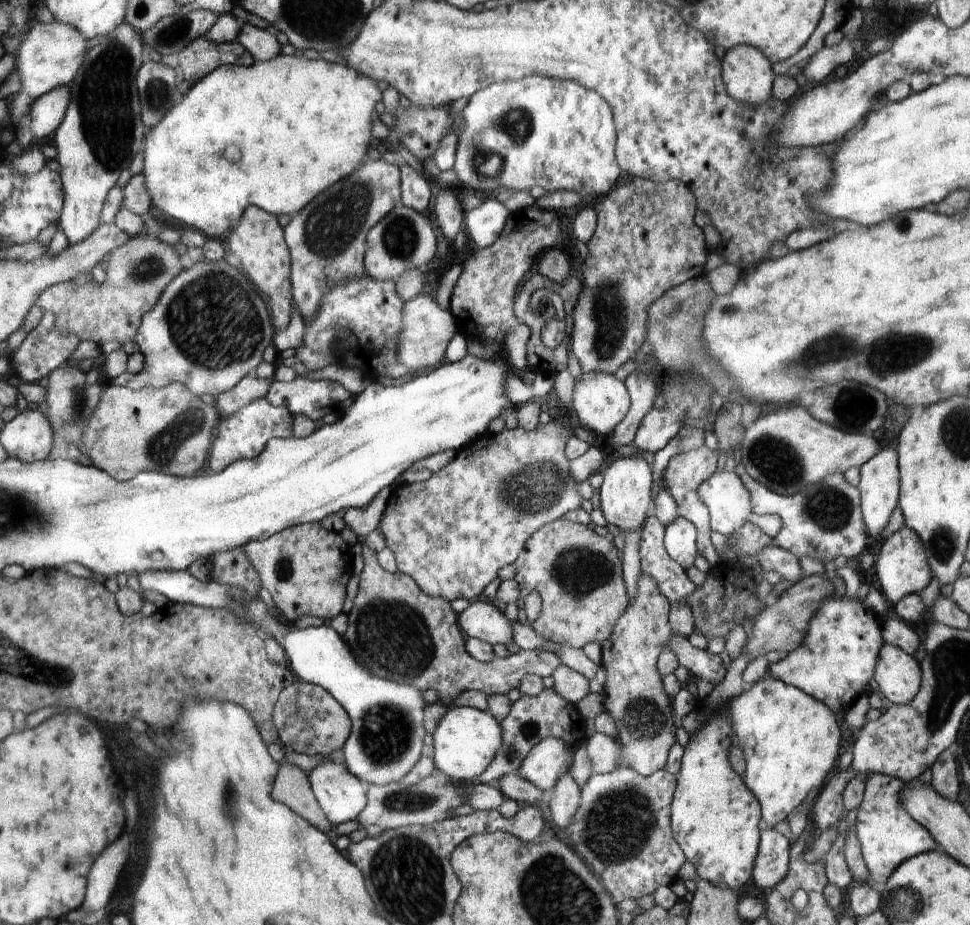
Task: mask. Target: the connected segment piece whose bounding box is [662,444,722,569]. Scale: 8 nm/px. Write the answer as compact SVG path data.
M704 444L696 450L680 453L672 457L662 478L663 486L670 491L676 501L678 516L688 519L697 526L698 552L701 552L702 556L708 560L712 569L720 564L722 557L716 552L710 540L712 518L709 516L709 508L702 502L697 490L700 484L716 473L716 462L719 462L718 458L716 458L716 450L714 452L708 450L708 447Z

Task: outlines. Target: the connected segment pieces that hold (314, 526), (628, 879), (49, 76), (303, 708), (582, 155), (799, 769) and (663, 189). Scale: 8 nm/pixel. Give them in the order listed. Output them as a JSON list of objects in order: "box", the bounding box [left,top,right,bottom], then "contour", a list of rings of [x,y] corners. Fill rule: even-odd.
[{"box":[243,522,354,623],"contour":[[[320,522],[304,523],[280,532],[280,552],[278,552],[278,536],[270,536],[270,540],[253,540],[245,543],[243,548],[253,567],[261,576],[262,589],[268,590],[280,616],[290,623],[297,623],[301,616],[317,616],[334,618],[346,612],[346,600],[350,600],[350,580],[354,580],[354,552],[339,530],[322,530]]]},{"box":[566,765,684,904],"contour":[[[630,765],[618,767],[609,773],[591,774],[590,778],[581,788],[581,797],[577,811],[572,816],[566,832],[571,846],[578,852],[578,856],[582,857],[582,860],[586,860],[586,864],[590,864],[590,868],[594,868],[594,872],[602,879],[602,884],[605,884],[605,887],[610,891],[610,896],[613,896],[614,902],[620,904],[620,902],[626,899],[636,900],[646,896],[646,894],[653,895],[658,887],[670,886],[670,882],[676,878],[680,866],[684,864],[684,853],[682,852],[681,845],[677,843],[672,829],[671,803],[673,802],[673,795],[676,794],[676,788],[677,775],[670,773],[667,768],[661,768],[660,771],[653,772],[652,775],[642,776],[641,773],[636,772]]]},{"box":[16,19,90,99],"contour":[[[37,19],[28,35],[23,35],[22,45],[17,50],[16,70],[22,82],[21,92],[38,99],[55,88],[72,85],[85,66],[90,39],[79,28],[58,20],[45,24]]]},{"box":[273,678,351,755],"contour":[[[295,678],[294,682],[281,692],[276,710],[273,712],[273,723],[280,733],[280,744],[284,750],[302,754],[339,755],[351,733],[351,720],[345,708],[342,708],[342,705],[327,690],[317,684],[304,682],[300,678]]]},{"box":[453,76,620,200],"contour":[[[526,76],[526,80],[518,82],[498,82],[490,84],[490,88],[484,88],[478,92],[478,96],[472,96],[472,104],[468,104],[460,112],[459,121],[461,134],[459,136],[456,152],[455,163],[453,166],[456,173],[458,186],[460,188],[470,188],[470,190],[494,190],[496,186],[502,190],[511,189],[512,191],[530,191],[534,186],[542,186],[546,191],[574,191],[577,192],[582,200],[592,194],[608,194],[616,180],[620,178],[619,164],[616,164],[614,156],[614,146],[616,144],[616,121],[613,119],[613,111],[608,101],[594,89],[586,88],[580,83],[570,79],[550,79],[541,76]]]},{"box":[728,674,840,826],"contour":[[[766,674],[748,690],[732,698],[728,706],[737,736],[736,744],[744,751],[746,757],[746,770],[742,778],[754,796],[761,801],[764,824],[774,826],[800,807],[814,788],[820,789],[824,784],[826,776],[836,764],[840,750],[838,724],[834,720],[834,714],[830,712],[829,705],[770,674]]]},{"box":[570,177,708,375],"contour":[[[634,177],[630,182],[620,184],[608,196],[596,199],[592,207],[598,222],[592,238],[586,243],[587,257],[582,265],[584,279],[573,310],[570,350],[578,359],[582,372],[615,375],[626,362],[638,356],[638,349],[649,334],[650,305],[669,288],[684,283],[684,280],[702,277],[708,252],[704,246],[705,234],[694,224],[696,198],[681,180],[655,184]]]}]

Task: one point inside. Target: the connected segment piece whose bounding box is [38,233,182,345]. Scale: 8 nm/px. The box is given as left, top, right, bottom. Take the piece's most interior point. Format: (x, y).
(138, 274)

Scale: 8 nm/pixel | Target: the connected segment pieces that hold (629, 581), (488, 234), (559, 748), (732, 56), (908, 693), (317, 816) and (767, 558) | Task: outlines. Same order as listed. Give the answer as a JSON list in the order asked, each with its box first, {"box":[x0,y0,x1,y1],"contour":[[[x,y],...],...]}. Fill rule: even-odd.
[{"box":[620,528,642,602],"contour":[[[642,528],[638,530],[638,532],[634,531],[633,533],[628,533],[627,535],[622,535],[620,542],[623,546],[622,551],[622,568],[624,568],[624,584],[626,584],[626,590],[628,593],[629,602],[636,596],[637,593],[637,582],[641,577],[641,560],[639,559],[639,544],[640,540],[640,532]]]},{"box":[464,198,510,247],"contour":[[[496,198],[480,203],[465,213],[464,232],[478,247],[495,244],[510,216],[508,208]]]},{"box":[519,739,574,794],"contour":[[[542,739],[526,756],[519,775],[547,794],[547,791],[556,787],[560,776],[569,771],[574,752],[560,739]]]},{"box":[722,45,775,107],"contour":[[[738,45],[722,53],[722,76],[729,95],[753,107],[768,102],[775,73],[769,57],[750,45]]]},{"box":[873,645,922,708],"contour":[[[882,645],[873,679],[878,682],[881,696],[893,702],[895,708],[912,702],[921,690],[922,680],[916,660],[898,645]]]},{"box":[271,760,336,839],"contour":[[[282,760],[274,782],[271,790],[274,800],[288,806],[298,816],[327,834],[328,838],[336,839],[333,824],[326,818],[314,796],[308,773]]]},{"box":[757,546,803,582],"contour":[[[772,546],[757,552],[762,572],[777,572],[790,582],[798,581],[803,571],[800,569],[799,560],[787,550]]]}]

